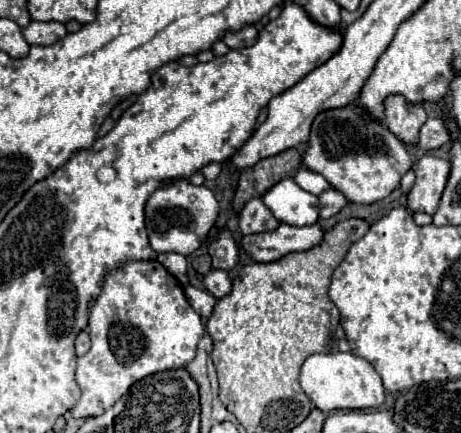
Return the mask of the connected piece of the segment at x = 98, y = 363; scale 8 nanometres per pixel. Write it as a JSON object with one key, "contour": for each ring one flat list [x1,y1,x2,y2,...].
{"contour":[[129,261,121,267,111,269,89,313,91,349,87,355,77,359,75,381,81,387,81,397,71,411,77,417,101,415,117,399,121,399,133,383,141,381,143,377,159,371,187,367,195,357,195,349,203,333,205,329,201,317,191,309,189,301,185,299,181,283,159,261]]}

